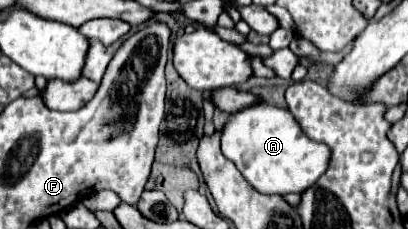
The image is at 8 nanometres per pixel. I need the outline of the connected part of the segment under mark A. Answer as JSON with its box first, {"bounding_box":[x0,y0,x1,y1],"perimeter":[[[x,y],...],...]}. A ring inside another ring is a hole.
{"bounding_box":[221,103,331,195],"perimeter":[[[257,103],[233,113],[221,133],[221,151],[257,191],[279,195],[307,191],[329,169],[331,161],[331,149],[325,143],[311,141],[289,109],[269,103]]]}

